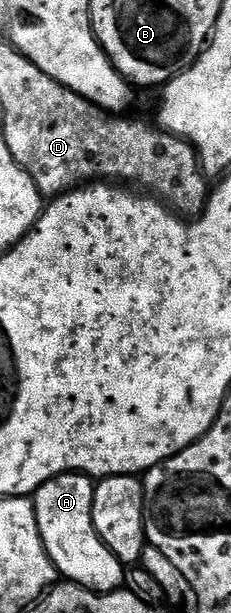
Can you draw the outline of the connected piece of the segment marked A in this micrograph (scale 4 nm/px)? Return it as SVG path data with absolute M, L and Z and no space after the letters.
M61 473L59 477L48 479L48 483L44 483L32 494L36 523L40 527L40 539L52 563L67 582L91 589L93 593L115 593L117 589L125 586L128 569L120 559L116 559L116 555L112 555L112 551L108 551L100 535L96 535L96 527L92 523L94 486L95 482L85 473Z

